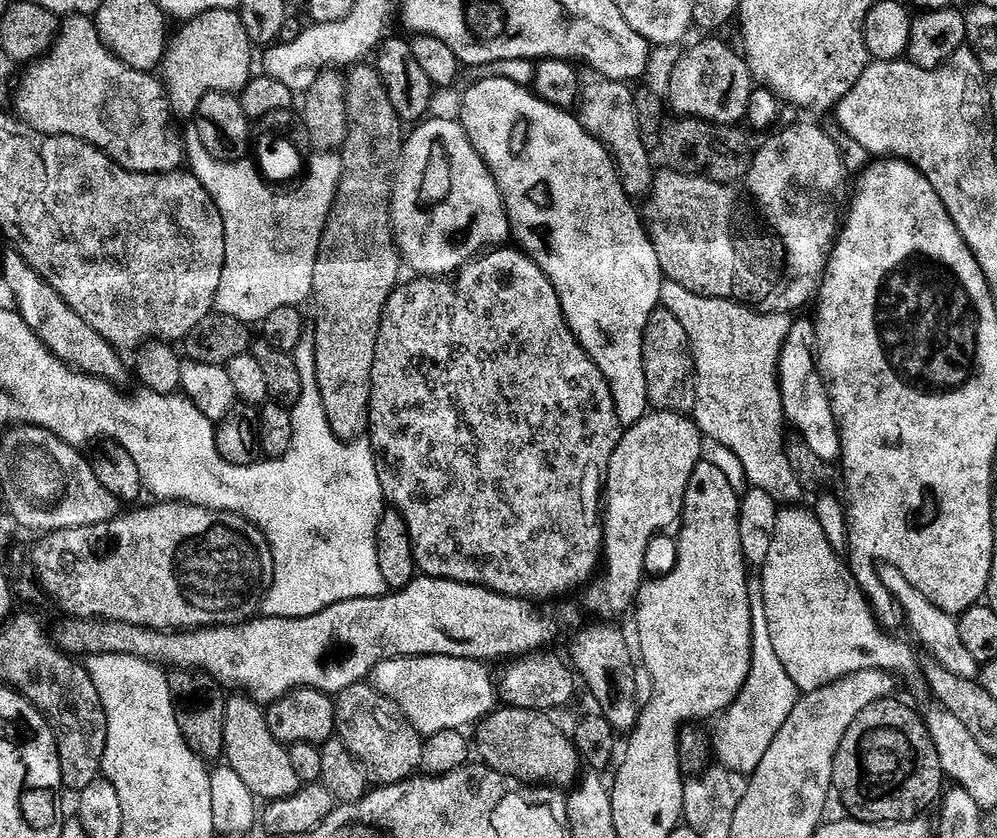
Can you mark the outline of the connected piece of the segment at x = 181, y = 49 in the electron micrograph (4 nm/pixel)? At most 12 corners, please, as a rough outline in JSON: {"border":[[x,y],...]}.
{"border":[[239,11],[206,12],[167,41],[171,111],[250,83]]}

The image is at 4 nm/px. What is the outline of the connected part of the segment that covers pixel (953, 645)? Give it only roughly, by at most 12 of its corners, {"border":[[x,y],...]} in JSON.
{"border":[[894,566],[880,582],[912,623],[924,652],[950,674],[975,681],[958,620],[929,603]]}

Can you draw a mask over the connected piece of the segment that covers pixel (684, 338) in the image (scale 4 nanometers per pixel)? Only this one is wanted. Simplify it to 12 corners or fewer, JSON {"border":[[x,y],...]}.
{"border":[[675,316],[648,324],[648,407],[696,407],[696,363]]}

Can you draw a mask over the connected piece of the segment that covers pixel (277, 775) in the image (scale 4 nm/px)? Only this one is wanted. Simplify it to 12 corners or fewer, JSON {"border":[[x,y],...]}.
{"border":[[251,703],[226,716],[227,767],[264,802],[302,785]]}

